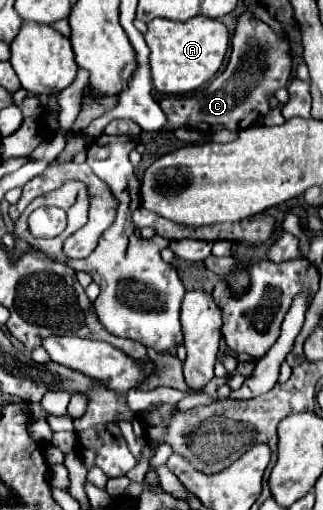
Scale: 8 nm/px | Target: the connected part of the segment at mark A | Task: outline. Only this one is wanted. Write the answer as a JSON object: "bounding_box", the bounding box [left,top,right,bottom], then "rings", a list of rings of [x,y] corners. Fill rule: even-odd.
{"bounding_box":[144,16,228,96],"rings":[[[196,16],[190,18],[188,22],[172,22],[156,18],[148,22],[148,32],[144,38],[150,48],[154,90],[160,96],[184,96],[206,84],[218,72],[228,48],[226,26],[206,16]]]}

